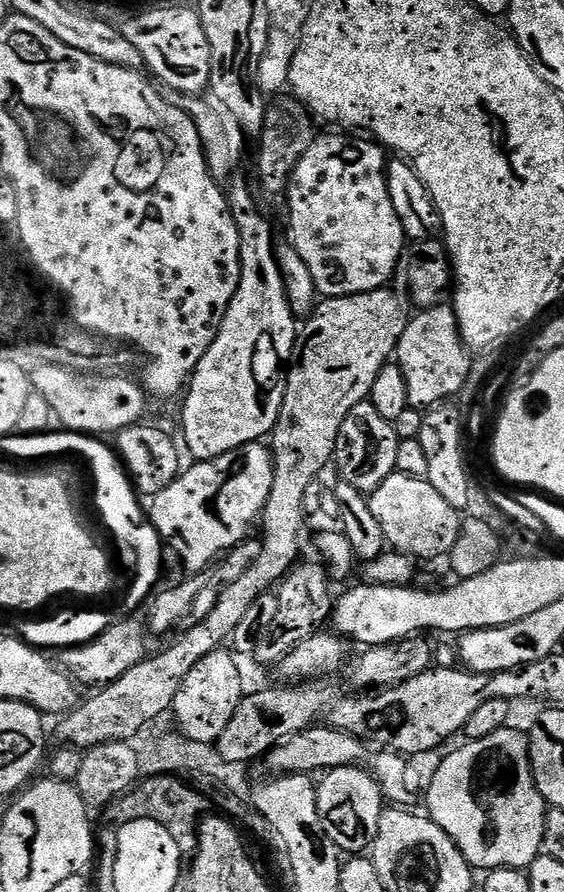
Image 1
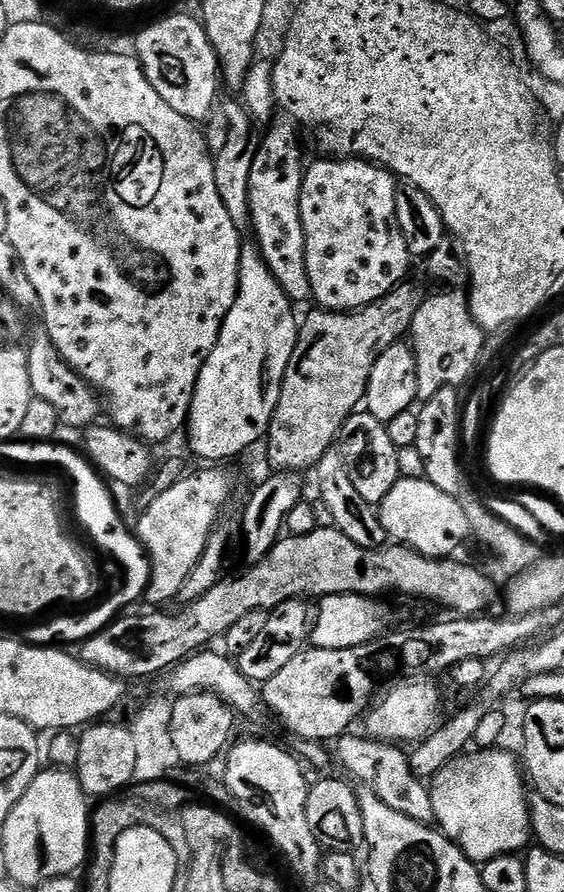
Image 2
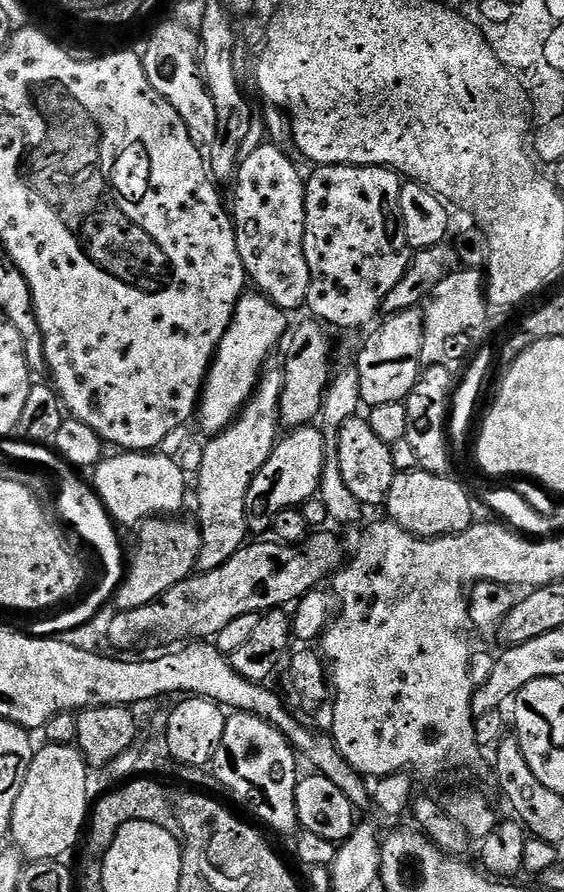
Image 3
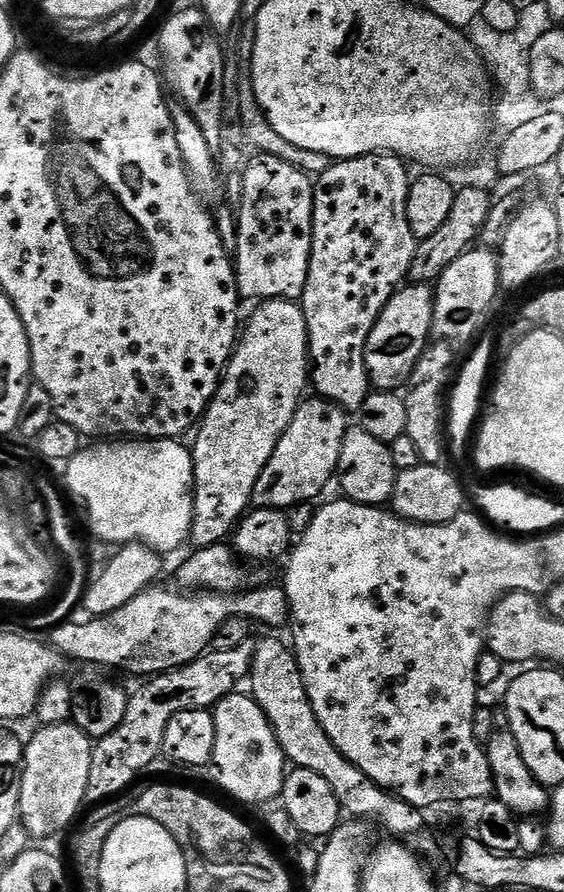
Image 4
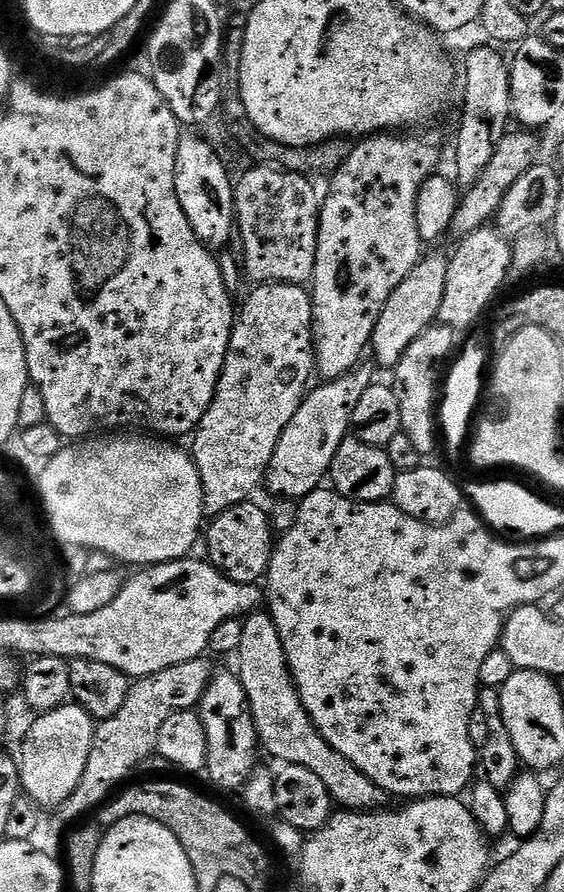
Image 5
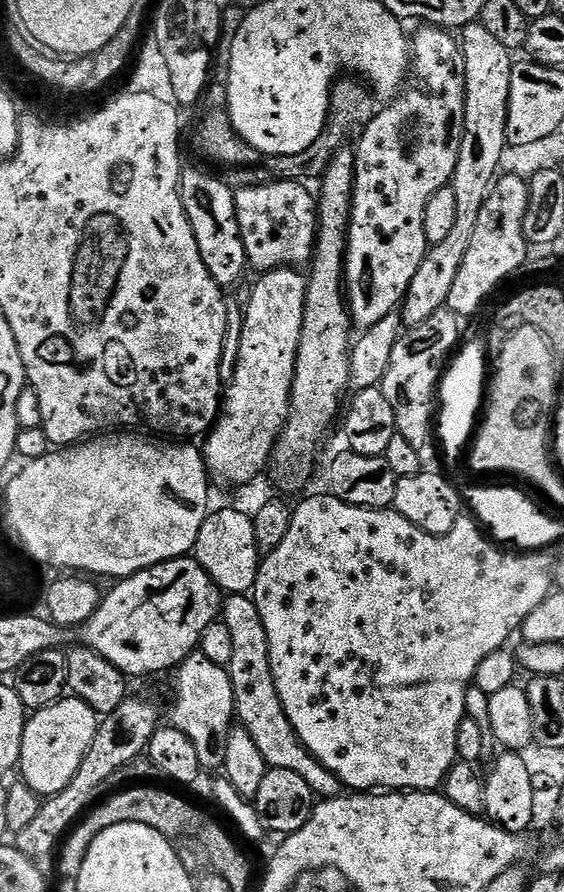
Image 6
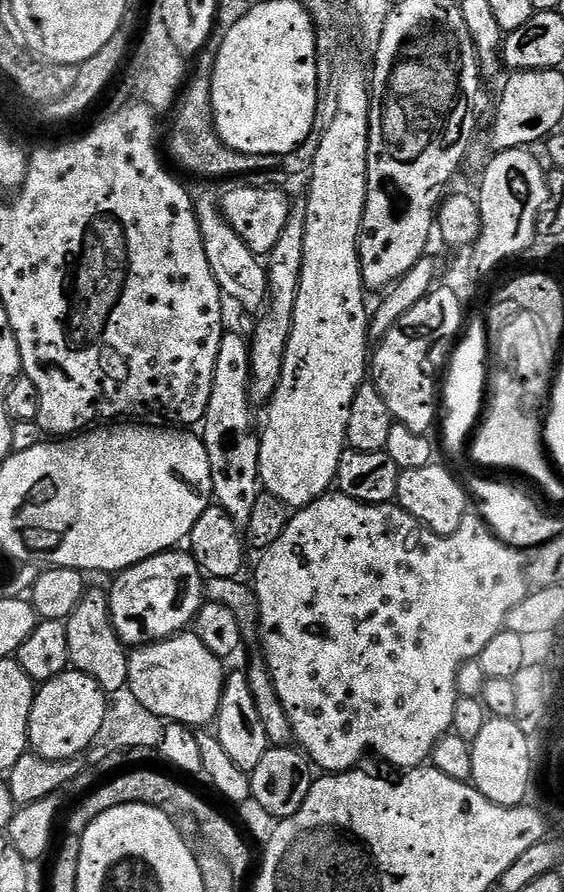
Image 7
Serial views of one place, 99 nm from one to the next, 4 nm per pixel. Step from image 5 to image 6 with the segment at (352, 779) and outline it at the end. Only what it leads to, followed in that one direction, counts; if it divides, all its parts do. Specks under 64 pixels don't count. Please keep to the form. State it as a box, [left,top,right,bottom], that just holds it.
[222,594,326,786]

